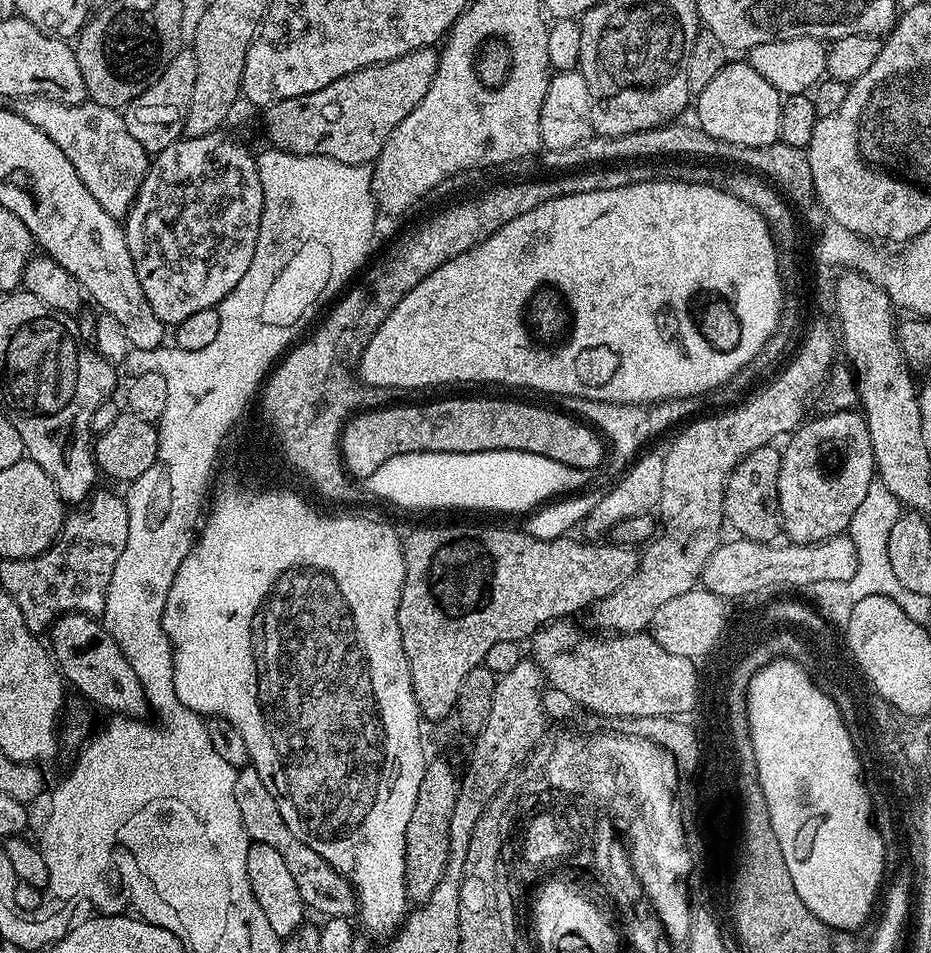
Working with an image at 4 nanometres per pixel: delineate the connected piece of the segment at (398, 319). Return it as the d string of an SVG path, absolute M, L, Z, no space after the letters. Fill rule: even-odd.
M653 178L643 180L630 186L618 186L618 190L594 190L594 194L570 194L562 198L554 198L542 206L534 206L534 210L526 210L526 214L518 214L506 226L499 228L490 238L486 238L480 244L475 244L470 250L450 258L438 270L434 270L414 290L410 290L390 310L390 314L378 327L377 332L369 340L369 344L364 349L358 363L358 376L361 380L372 388L428 388L431 384L468 384L473 380L476 384L517 384L520 388L533 388L536 392L549 392L552 396L565 396L597 400L598 402L610 402L618 404L653 404L659 400L673 400L674 398L700 398L713 390L722 387L726 381L734 374L741 372L758 353L766 346L766 342L774 334L777 324L780 322L780 313L784 307L786 299L786 289L780 279L780 256L776 242L772 238L772 230L764 220L764 212L756 209L754 205L748 204L747 199L741 198L735 191L722 188L713 188L710 184L693 184L686 180L665 180L663 178Z

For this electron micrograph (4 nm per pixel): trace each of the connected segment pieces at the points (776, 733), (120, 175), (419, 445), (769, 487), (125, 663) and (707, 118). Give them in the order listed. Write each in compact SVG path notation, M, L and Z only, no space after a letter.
M772 658L767 663L768 672L762 668L753 671L751 696L754 758L760 759L762 790L768 792L770 822L776 824L782 858L786 858L786 870L790 870L798 898L806 902L810 914L820 916L831 928L852 932L869 923L868 915L872 907L877 907L886 880L883 838L874 823L869 785L860 773L862 756L854 735L840 721L840 716L836 716L836 708L824 700L822 689L802 665L783 658Z
M21 96L15 101L14 111L26 118L30 126L38 126L70 158L70 166L78 170L78 178L86 182L86 190L94 194L106 214L124 218L133 211L136 195L148 173L150 153L126 130L124 117L117 109L91 102L64 104L51 96Z
M436 400L433 404L428 404L423 408L420 404L404 404L401 408L376 408L373 412L357 411L343 425L340 433L340 442L338 451L344 461L345 469L352 478L365 478L366 476L378 470L384 462L395 458L402 454L414 454L415 452L461 452L462 454L470 454L471 452L490 452L490 451L522 451L526 454L542 455L545 458L552 458L554 462L565 463L566 466L584 468L587 470L595 470L600 464L603 465L606 460L606 444L602 439L601 433L593 430L585 421L577 418L575 415L569 414L567 411L555 412L552 408L539 408L536 404L519 404L516 400Z
M763 444L728 475L728 485L724 491L724 518L729 525L733 524L740 531L737 533L745 540L772 542L781 535L782 521L778 494L780 454L779 447Z
M66 612L52 623L51 636L50 655L55 660L60 675L71 687L73 684L90 703L97 704L98 707L112 712L108 714L115 714L120 718L140 718L145 715L144 711L146 713L149 711L148 696L142 690L138 676L134 674L134 666L130 666L130 662L126 658L126 654L122 654L118 642L114 642L108 629L97 617L83 616L80 612Z
M730 62L718 75L706 85L695 97L695 123L710 138L718 138L721 142L730 142L734 146L750 146L761 148L779 141L780 123L782 122L782 94L758 70L752 68L751 63L736 64Z

